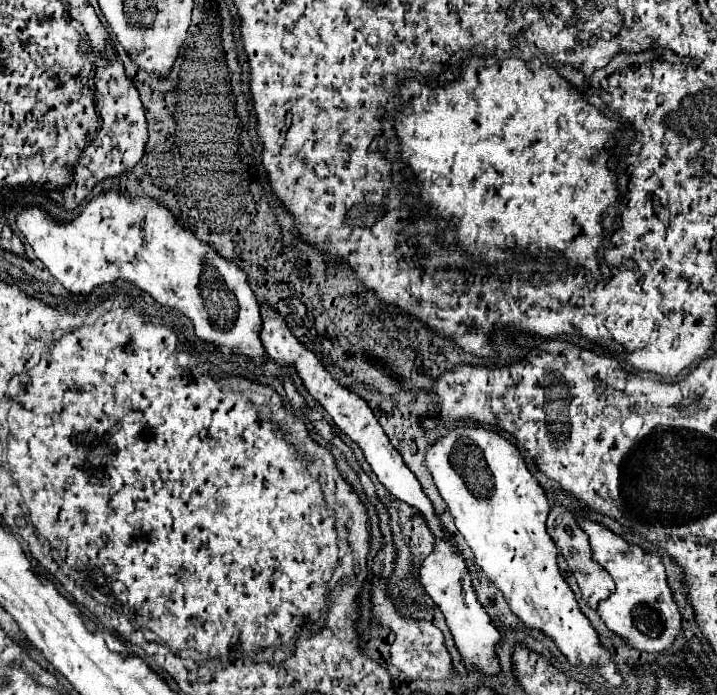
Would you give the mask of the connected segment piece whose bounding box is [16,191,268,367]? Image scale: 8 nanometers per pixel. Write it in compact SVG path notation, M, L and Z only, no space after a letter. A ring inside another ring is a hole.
M108 191L108 193L102 193L102 195L98 195L96 199L92 199L92 201L84 207L84 211L82 211L74 221L70 221L70 223L54 223L54 221L46 215L46 211L42 211L40 207L34 207L34 205L28 205L28 207L18 215L16 223L18 223L18 229L24 233L26 241L30 243L30 247L34 249L34 255L48 267L48 271L50 271L70 293L74 293L74 295L90 295L90 293L92 293L98 285L102 285L102 283L118 281L118 279L120 279L120 281L130 281L130 283L134 283L136 287L140 287L142 291L146 291L156 303L160 303L160 305L164 305L164 307L170 307L170 309L176 309L176 311L180 311L182 315L186 315L186 317L192 321L198 339L202 339L202 341L214 345L220 353L224 353L224 355L246 355L246 357L248 357L250 361L254 361L256 365L260 365L260 367L266 365L266 359L268 359L268 357L266 357L266 349L264 349L262 339L260 339L262 319L260 319L260 313L258 313L258 301L256 301L256 297L254 297L254 291L250 289L250 285L248 285L248 281L246 281L246 273L244 273L242 269L238 269L234 263L222 259L210 245L198 241L190 231L182 229L180 223L170 215L170 211L168 211L166 207L162 207L160 203L154 203L154 201L148 199L148 197L136 197L136 199L132 199L132 197L120 195L118 191ZM204 299L208 299L208 303L212 303L212 317L210 317L210 311L208 311L206 305L204 305Z

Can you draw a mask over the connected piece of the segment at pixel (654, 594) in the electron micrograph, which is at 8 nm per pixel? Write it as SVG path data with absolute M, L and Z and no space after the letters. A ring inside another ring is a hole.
M578 519L578 523L590 537L594 561L598 561L616 581L614 593L598 605L598 615L606 627L640 653L660 653L668 649L680 635L682 615L666 583L660 557L640 549L638 545L628 545L624 539L590 519ZM638 625L642 625L642 629Z

